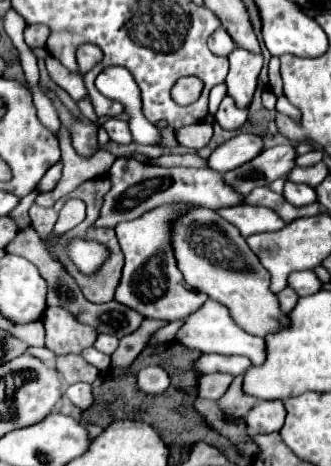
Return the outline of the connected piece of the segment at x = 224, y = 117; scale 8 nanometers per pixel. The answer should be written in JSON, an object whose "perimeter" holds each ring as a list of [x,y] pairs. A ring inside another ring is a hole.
{"perimeter":[[[225,97],[219,105],[219,111],[215,113],[215,119],[217,123],[223,127],[223,129],[229,129],[229,131],[237,131],[245,121],[247,121],[247,113],[249,113],[249,107],[237,107],[233,97]]]}

